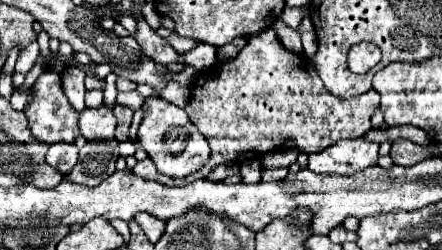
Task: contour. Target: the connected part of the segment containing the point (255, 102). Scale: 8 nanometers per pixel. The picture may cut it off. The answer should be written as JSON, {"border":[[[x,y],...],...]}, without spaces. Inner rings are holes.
{"border":[[[266,29],[250,37],[248,45],[234,59],[220,61],[220,67],[202,71],[192,85],[192,95],[184,111],[212,149],[208,163],[188,179],[172,179],[160,175],[150,157],[146,157],[134,165],[132,173],[174,187],[186,185],[192,179],[206,179],[220,163],[242,163],[286,141],[296,141],[298,149],[307,154],[320,152],[340,139],[356,139],[370,131],[370,119],[378,103],[380,97],[374,89],[354,99],[332,95],[318,77],[312,61],[306,55],[288,51],[278,41],[274,29]]]}

